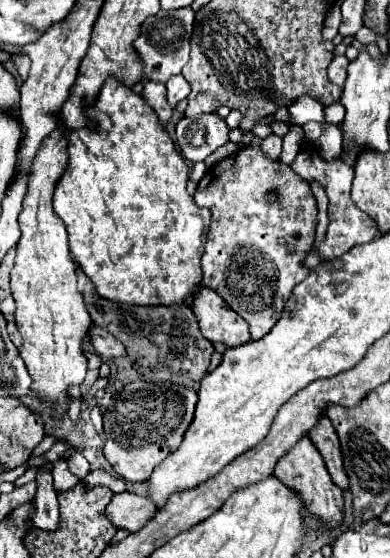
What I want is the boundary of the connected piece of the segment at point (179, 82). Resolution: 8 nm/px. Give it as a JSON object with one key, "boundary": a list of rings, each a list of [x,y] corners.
{"boundary":[[[182,75],[172,77],[172,79],[166,83],[166,89],[168,89],[166,99],[168,99],[168,103],[170,103],[172,109],[176,107],[176,103],[178,103],[180,99],[188,97],[188,93],[190,93],[190,85],[188,85],[188,81],[186,81]]]}

